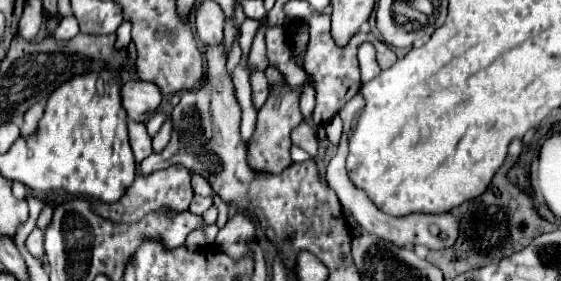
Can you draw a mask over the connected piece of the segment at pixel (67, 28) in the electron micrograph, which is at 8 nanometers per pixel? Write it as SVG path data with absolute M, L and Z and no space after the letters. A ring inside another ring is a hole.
M68 16L68 18L62 18L62 22L60 22L58 30L54 32L54 36L58 40L68 40L68 38L74 38L78 32L80 32L78 30L78 20L74 16Z

